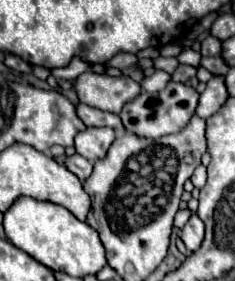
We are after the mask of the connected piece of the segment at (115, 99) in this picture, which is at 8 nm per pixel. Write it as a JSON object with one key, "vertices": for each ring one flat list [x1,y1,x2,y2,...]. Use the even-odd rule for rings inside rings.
{"vertices":[[86,71,78,79,74,79,74,89,78,93,80,103,110,113,120,113,124,103,132,101,142,91,140,83,130,79,128,75,110,77,92,71]]}

